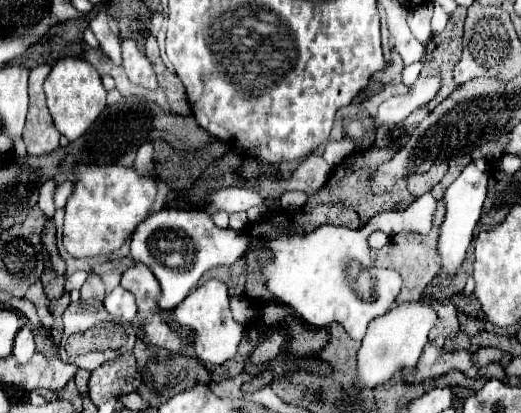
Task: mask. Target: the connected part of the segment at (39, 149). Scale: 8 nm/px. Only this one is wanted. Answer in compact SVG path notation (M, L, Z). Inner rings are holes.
M43 63L31 69L29 75L29 111L23 131L23 141L27 145L29 155L43 155L59 147L59 133L49 115L43 93L43 81L49 75L49 71L51 65Z

